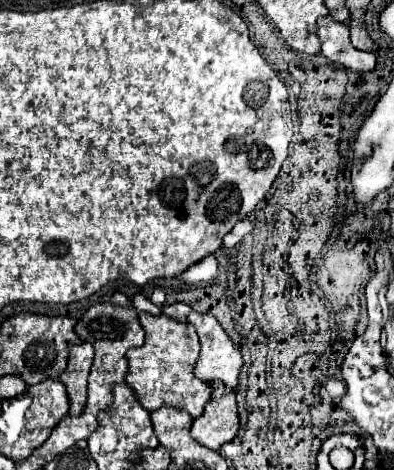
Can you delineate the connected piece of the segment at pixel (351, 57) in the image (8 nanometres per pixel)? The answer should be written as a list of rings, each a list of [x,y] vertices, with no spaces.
[[[330,16],[318,18],[318,38],[322,42],[322,54],[344,68],[370,72],[376,66],[376,56],[372,52],[362,52],[350,44],[348,26],[332,20]]]

